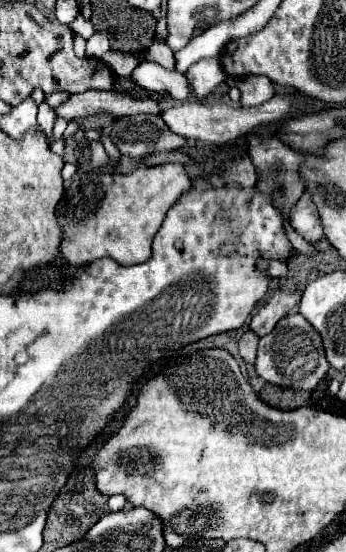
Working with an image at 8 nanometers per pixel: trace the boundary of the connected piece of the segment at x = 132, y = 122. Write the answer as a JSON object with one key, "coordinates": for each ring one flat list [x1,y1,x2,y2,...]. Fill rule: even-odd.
{"coordinates":[[151,113,117,119,111,131,111,141,123,155,129,155,133,159,145,157,153,151,179,149,185,145,185,139,173,135,161,117]]}

